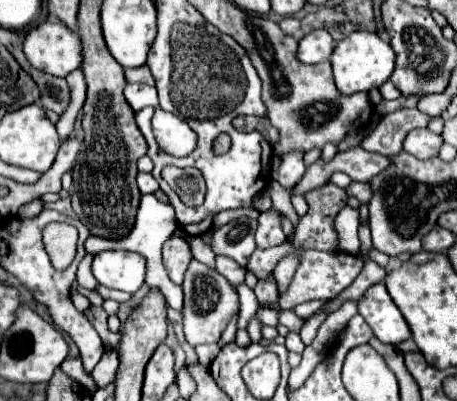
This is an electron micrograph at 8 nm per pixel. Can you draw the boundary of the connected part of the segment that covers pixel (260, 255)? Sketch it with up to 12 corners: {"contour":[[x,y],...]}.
{"contour":[[292,242],[260,250],[246,264],[258,280],[270,278],[274,266],[296,252]]}

